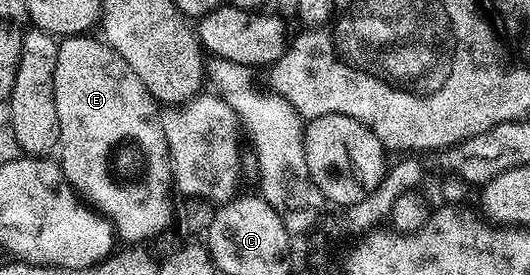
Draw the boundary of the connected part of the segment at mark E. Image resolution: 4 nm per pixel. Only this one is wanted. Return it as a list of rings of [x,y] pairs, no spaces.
[[[86,33],[71,35],[58,45],[54,74],[58,118],[56,159],[71,188],[110,221],[117,238],[127,239],[130,245],[142,245],[145,239],[154,239],[161,231],[171,229],[175,222],[174,174],[170,171],[168,145],[159,122],[160,107],[148,89],[144,89],[140,77],[128,69],[124,57],[117,55],[101,38],[90,37]]]

